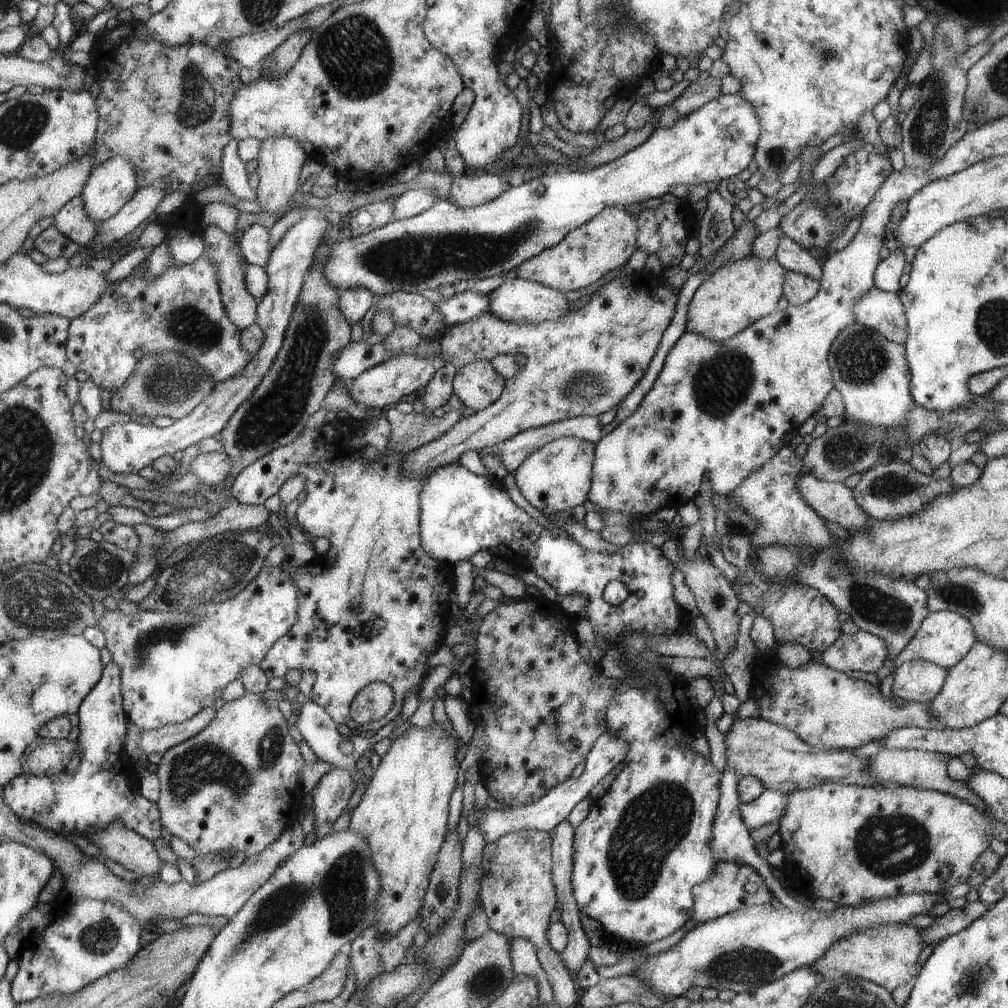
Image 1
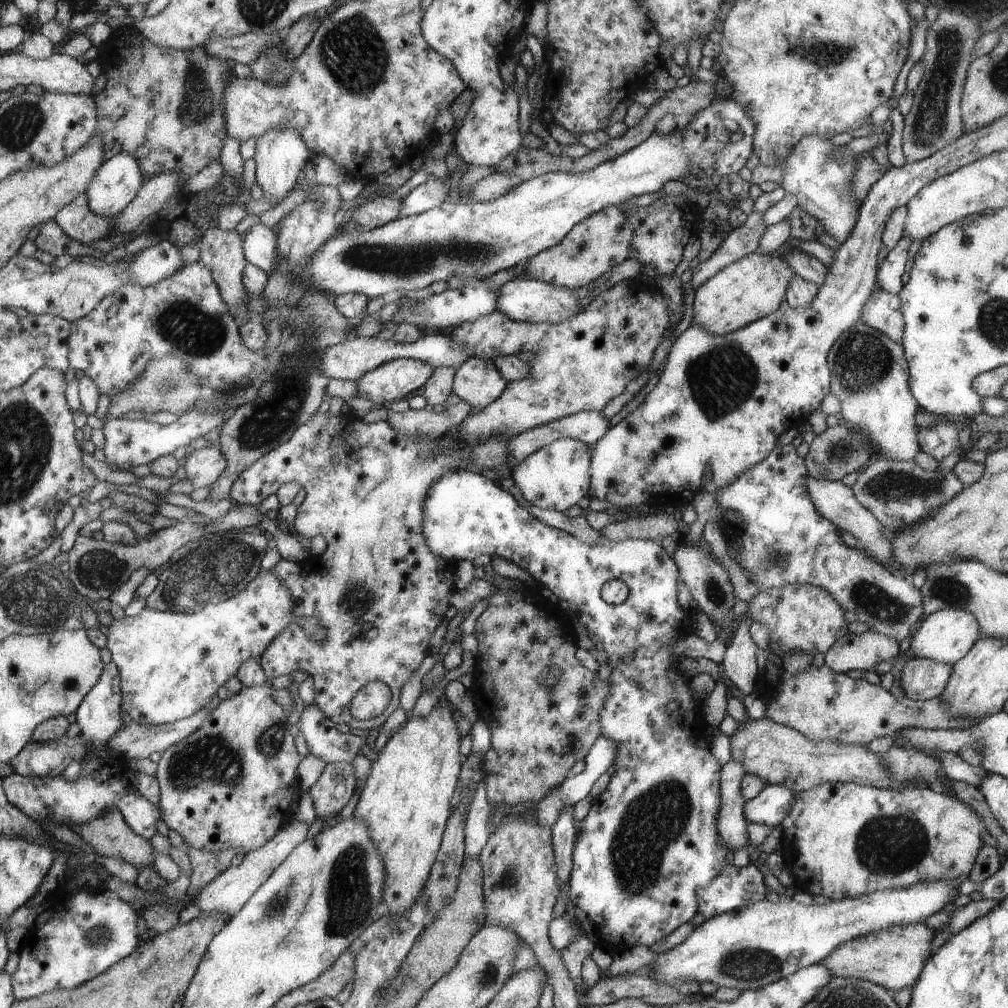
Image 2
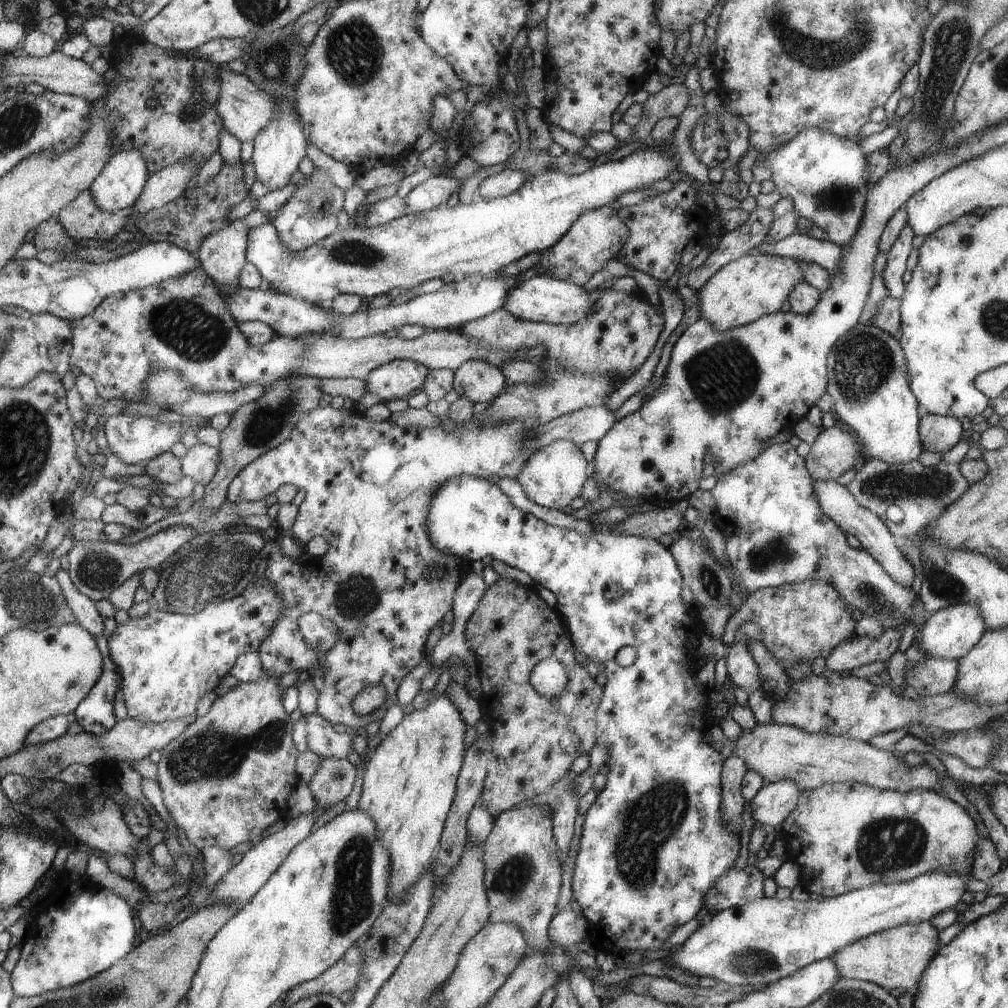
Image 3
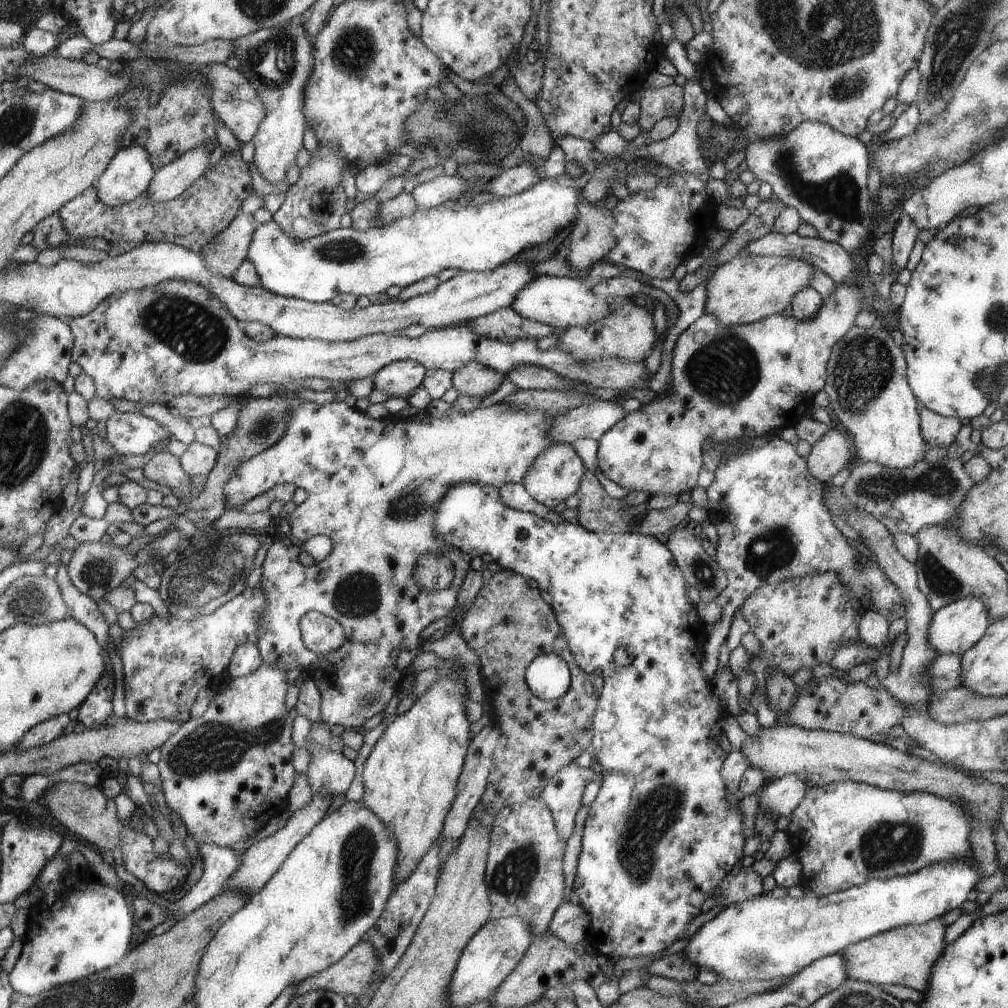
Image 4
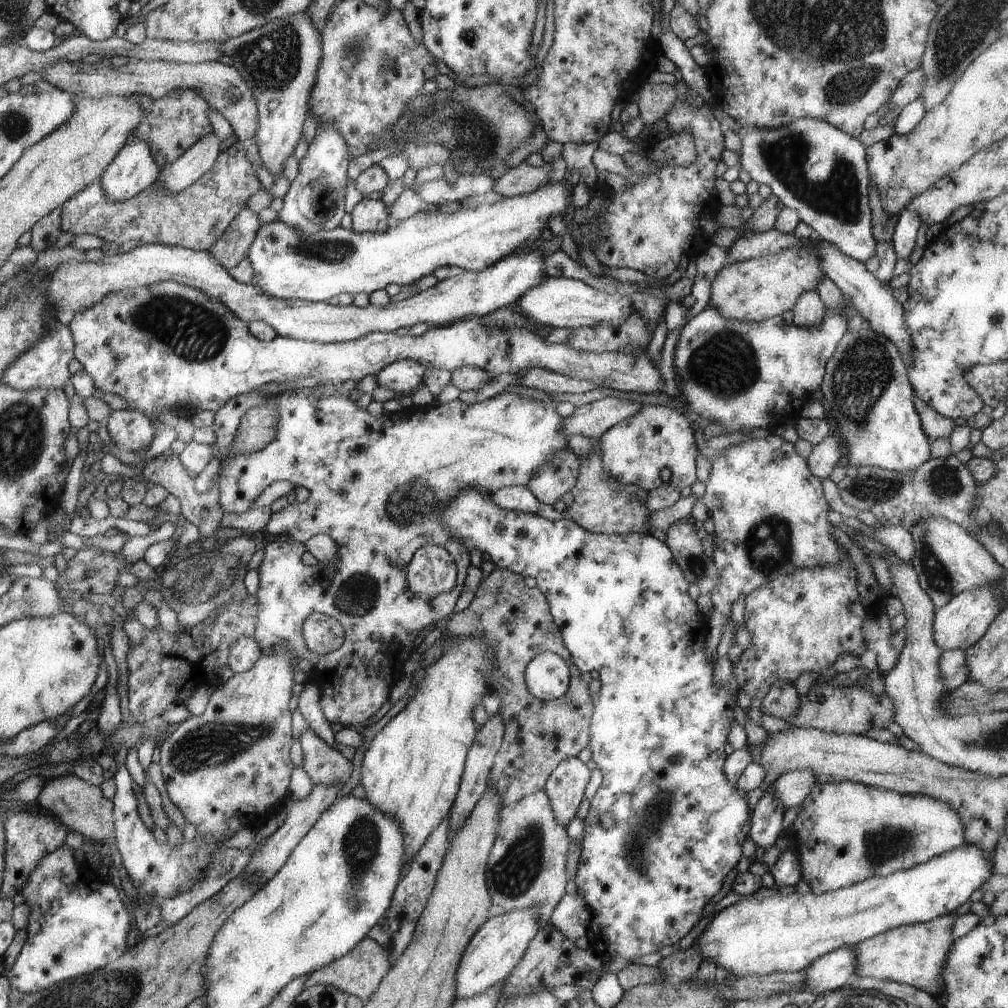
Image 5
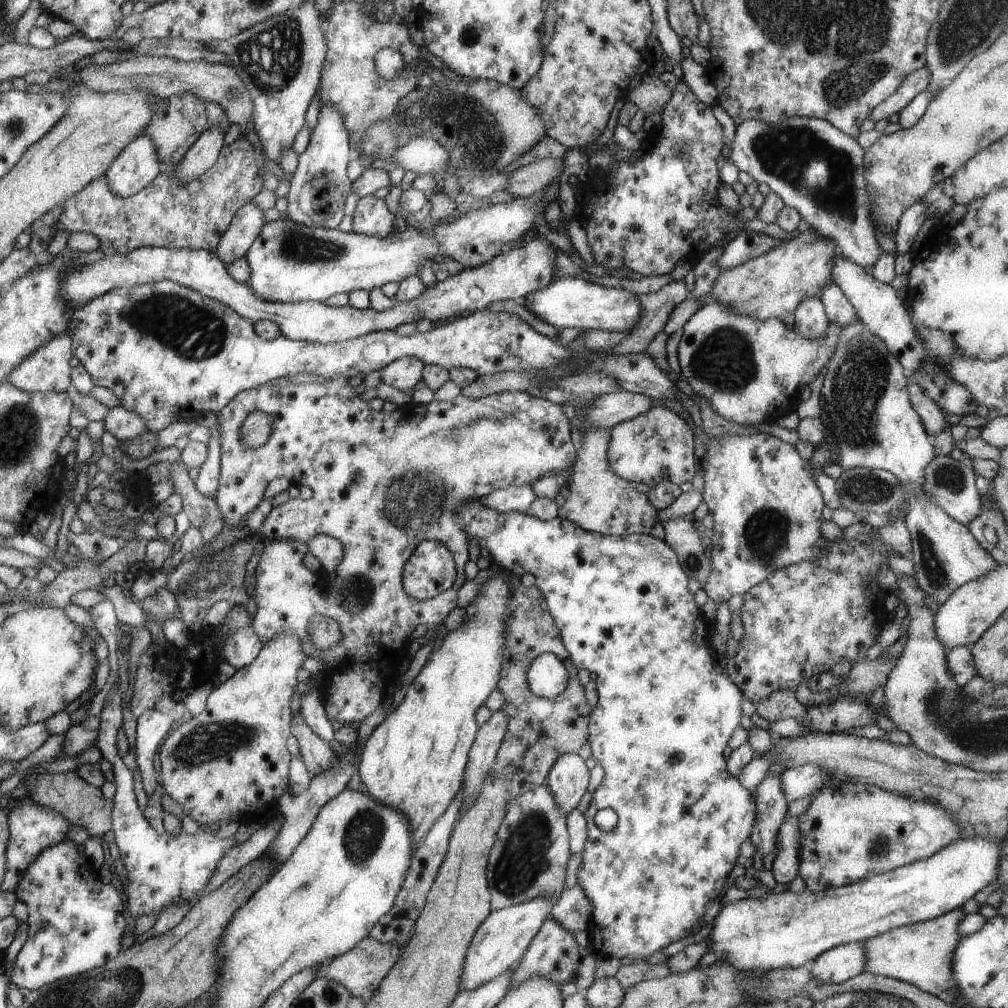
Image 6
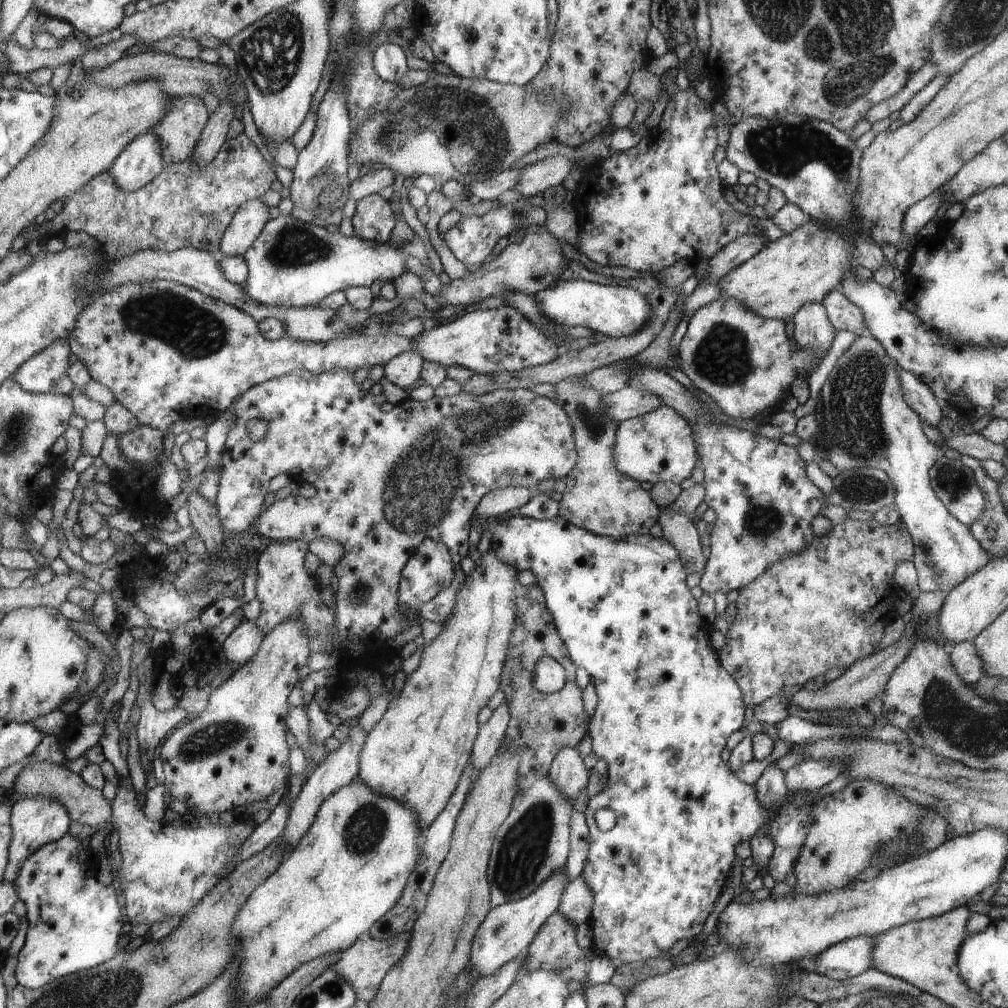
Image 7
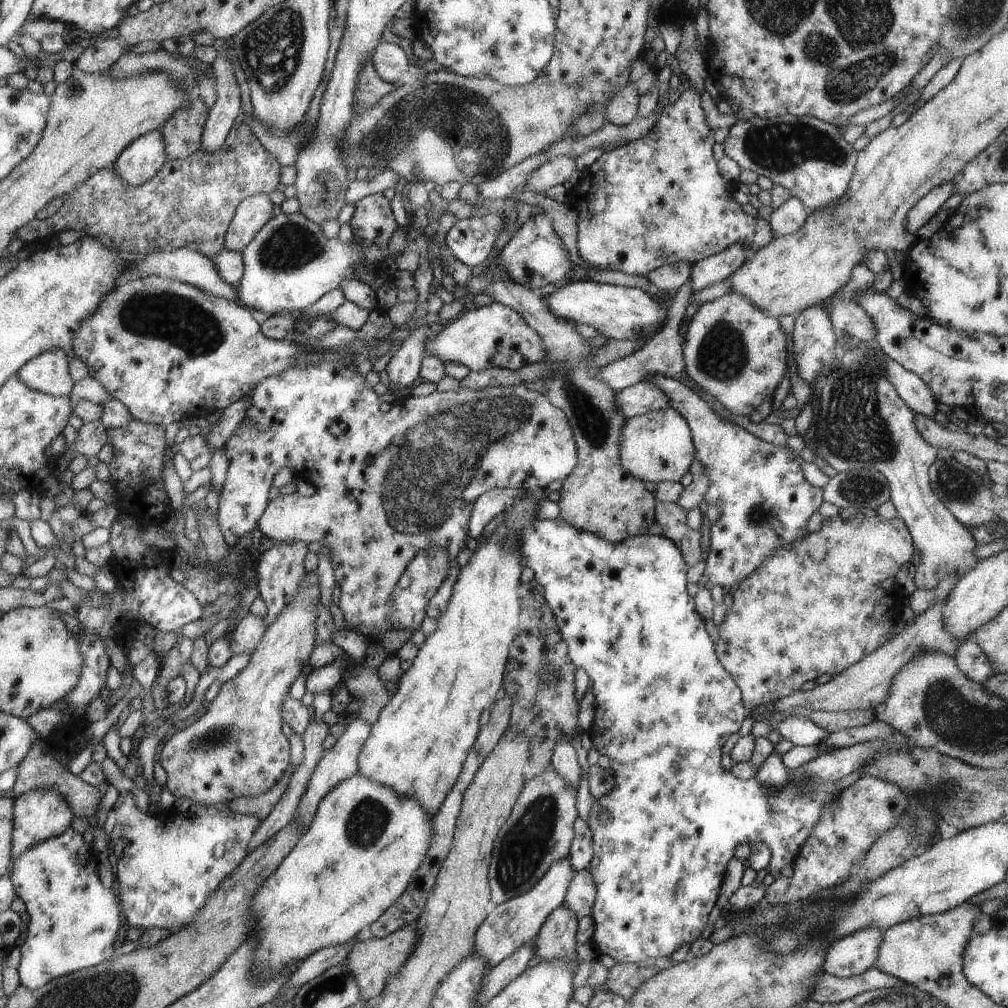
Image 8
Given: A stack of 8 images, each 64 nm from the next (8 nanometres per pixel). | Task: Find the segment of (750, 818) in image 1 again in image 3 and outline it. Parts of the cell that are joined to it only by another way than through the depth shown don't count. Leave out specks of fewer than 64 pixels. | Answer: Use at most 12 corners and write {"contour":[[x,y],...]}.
{"contour":[[788,780],[765,783],[749,802],[756,823],[776,827],[800,793]]}

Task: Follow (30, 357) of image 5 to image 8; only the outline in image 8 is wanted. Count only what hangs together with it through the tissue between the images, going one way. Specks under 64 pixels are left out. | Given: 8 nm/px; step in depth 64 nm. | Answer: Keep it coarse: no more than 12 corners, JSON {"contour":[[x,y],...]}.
{"contour":[[50,349],[17,370],[28,388],[68,396],[70,353]]}

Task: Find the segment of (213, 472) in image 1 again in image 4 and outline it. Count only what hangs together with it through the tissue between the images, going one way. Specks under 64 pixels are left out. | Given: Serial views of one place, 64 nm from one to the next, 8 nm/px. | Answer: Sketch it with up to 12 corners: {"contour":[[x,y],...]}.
{"contour":[[194,440],[179,458],[189,477],[206,478],[218,449]]}

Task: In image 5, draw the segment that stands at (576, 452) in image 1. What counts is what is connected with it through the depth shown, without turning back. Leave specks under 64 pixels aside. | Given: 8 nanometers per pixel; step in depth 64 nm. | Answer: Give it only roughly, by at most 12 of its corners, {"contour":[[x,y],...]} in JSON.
{"contour":[[571,448],[537,468],[526,487],[554,505],[577,486],[581,462]]}

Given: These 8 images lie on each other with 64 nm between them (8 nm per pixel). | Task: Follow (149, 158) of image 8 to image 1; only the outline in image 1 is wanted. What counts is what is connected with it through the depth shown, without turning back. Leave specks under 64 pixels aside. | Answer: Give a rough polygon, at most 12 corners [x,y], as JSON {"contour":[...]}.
{"contour":[[117,156],[93,168],[81,190],[95,223],[137,190],[134,165]]}

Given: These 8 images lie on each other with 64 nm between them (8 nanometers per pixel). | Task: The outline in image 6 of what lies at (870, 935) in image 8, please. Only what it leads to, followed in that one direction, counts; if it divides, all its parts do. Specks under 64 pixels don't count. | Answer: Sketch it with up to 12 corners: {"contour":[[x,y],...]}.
{"contour":[[862,943],[814,959],[810,974],[840,984],[864,972]]}

